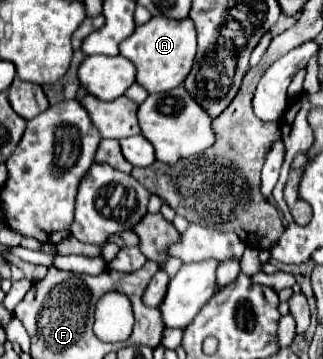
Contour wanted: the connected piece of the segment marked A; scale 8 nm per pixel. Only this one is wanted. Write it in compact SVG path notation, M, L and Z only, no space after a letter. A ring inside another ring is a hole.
M152 16L150 22L138 26L132 36L120 44L120 54L132 60L138 68L136 80L152 92L168 92L184 82L196 56L196 30L190 18L170 20L166 16Z

